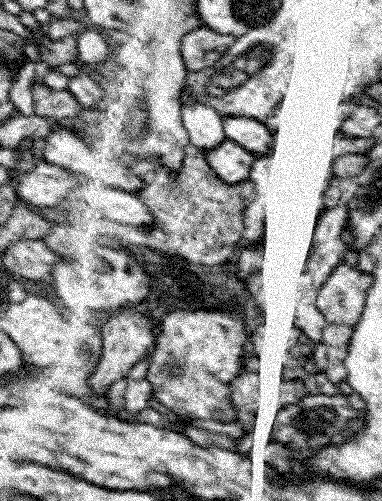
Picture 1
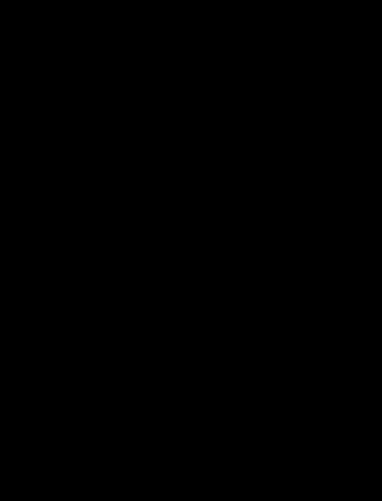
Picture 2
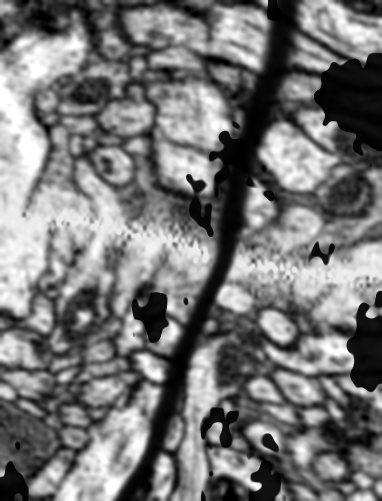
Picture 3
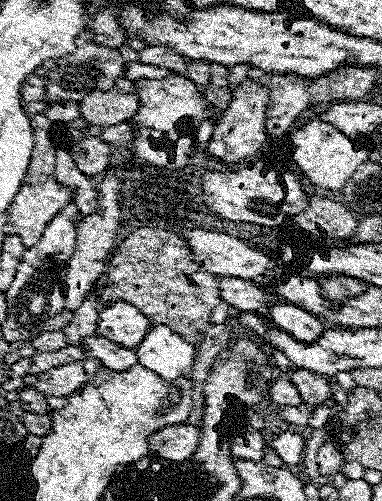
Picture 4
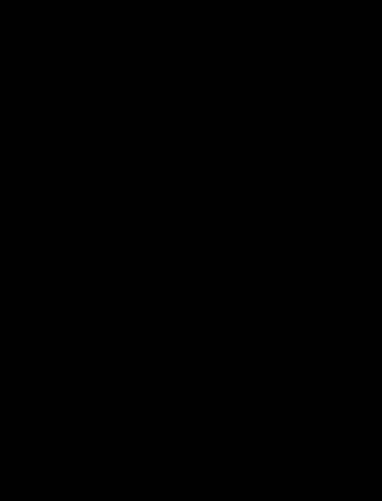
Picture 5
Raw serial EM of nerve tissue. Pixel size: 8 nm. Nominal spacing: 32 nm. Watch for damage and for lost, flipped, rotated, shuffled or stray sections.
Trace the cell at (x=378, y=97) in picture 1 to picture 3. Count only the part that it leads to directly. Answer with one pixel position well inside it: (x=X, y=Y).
(x=72, y=414)

